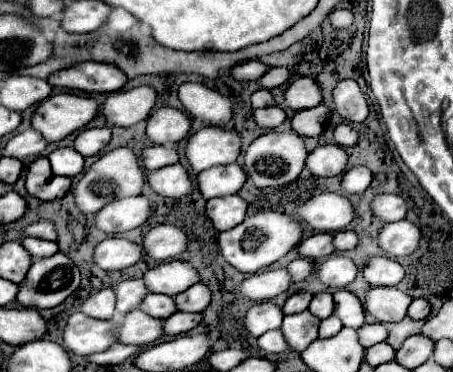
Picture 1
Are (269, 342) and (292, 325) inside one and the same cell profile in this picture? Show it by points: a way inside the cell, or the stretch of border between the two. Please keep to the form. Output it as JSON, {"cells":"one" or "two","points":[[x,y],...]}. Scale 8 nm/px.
{"cells":"two","points":[[281,329],[283,331],[283,334],[285,335],[285,338],[287,339],[288,345],[291,346],[292,351]]}

